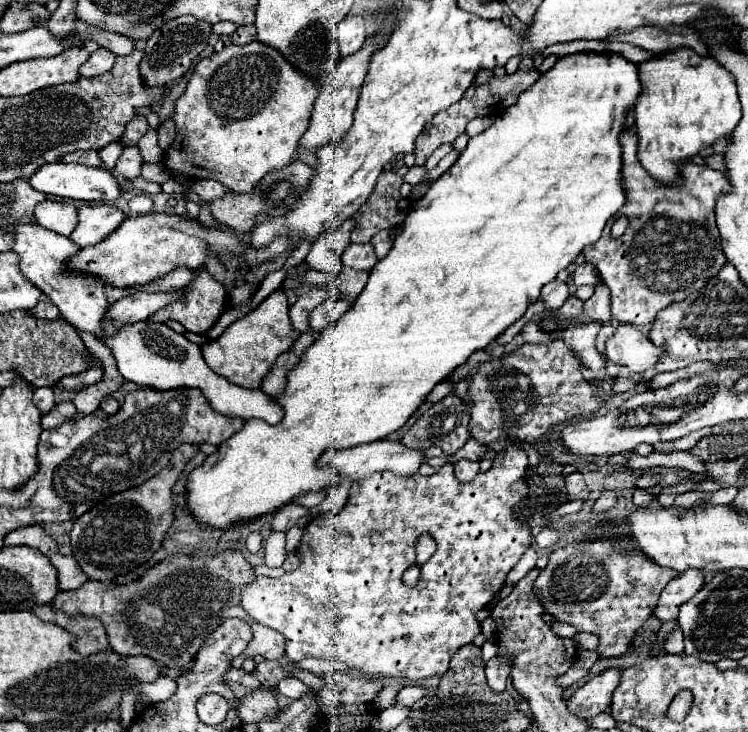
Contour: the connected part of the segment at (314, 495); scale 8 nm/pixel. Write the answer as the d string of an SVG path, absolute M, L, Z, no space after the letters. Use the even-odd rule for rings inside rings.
M323 490L323 494L322 491L320 491L320 494L319 492L309 492L306 495L302 495L299 498L294 499L293 502L297 504L301 504L311 509L319 505L319 503L321 503L322 500L324 500L324 498L325 498L325 491ZM322 495L323 495L323 499L322 499Z

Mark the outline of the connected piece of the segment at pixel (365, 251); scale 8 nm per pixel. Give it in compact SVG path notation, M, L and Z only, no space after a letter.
M350 244L342 256L342 264L354 270L370 270L376 262L372 244Z

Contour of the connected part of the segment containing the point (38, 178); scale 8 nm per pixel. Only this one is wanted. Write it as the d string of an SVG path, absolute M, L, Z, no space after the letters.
M64 162L44 164L44 168L40 168L40 172L36 172L28 182L38 192L60 196L60 198L74 198L74 200L88 200L88 202L96 202L96 200L112 202L120 196L120 184L112 172L104 168L88 168L84 164L64 164Z

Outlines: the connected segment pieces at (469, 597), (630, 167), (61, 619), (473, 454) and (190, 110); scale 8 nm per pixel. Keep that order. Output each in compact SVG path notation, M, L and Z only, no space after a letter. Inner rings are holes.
M510 444L506 452L500 452L492 464L492 468L484 474L478 474L476 480L472 482L458 482L454 478L452 464L444 464L436 470L432 476L422 476L422 474L412 474L412 476L394 476L392 472L378 472L376 476L364 478L360 482L354 482L350 488L350 496L346 506L338 514L320 514L304 530L304 536L300 540L298 552L300 552L300 566L292 572L284 572L280 578L270 578L270 576L256 576L250 584L244 586L240 606L248 612L252 620L256 620L262 626L268 626L276 632L280 632L286 638L286 660L290 666L298 664L304 658L326 658L326 660L338 660L348 666L350 672L358 672L370 680L382 680L382 678L398 678L404 680L406 684L418 684L424 678L432 676L444 676L450 668L452 656L462 648L464 644L470 644L474 636L480 634L480 622L476 614L490 604L492 598L498 596L502 586L506 584L508 572L518 564L522 554L530 548L532 544L532 528L528 524L528 518L522 518L514 512L514 506L522 502L528 496L528 484L524 480L528 468L528 458L522 448L516 448L516 444ZM424 532L430 532L438 544L434 556L422 564L420 568L420 580L416 586L406 586L402 582L402 574L416 562L416 538Z
M626 128L620 138L622 172L628 186L628 204L620 214L628 216L630 226L618 240L610 238L610 230L604 230L600 240L584 248L582 254L610 288L612 318L650 328L658 312L674 302L686 300L692 292L700 292L726 264L726 258L720 252L714 206L732 186L722 172L688 162L684 164L684 188L680 188L680 192L668 192L668 188L652 184L648 172L644 172L636 160L634 128Z
M50 604L34 608L34 614L40 616L42 620L52 620L58 626L66 628L68 632L72 632L74 636L78 636L78 642L74 644L74 648L80 650L84 656L100 652L100 650L102 652L110 650L108 640L106 640L106 632L104 632L102 624L96 622L96 618L84 618L84 616L70 618L64 612L52 612Z
M472 438L456 452L456 454L452 454L452 456L448 456L448 460L454 464L454 462L458 462L458 460L480 460L480 456L486 452L488 448L480 448L480 444L476 444Z
M250 42L246 46L226 46L222 52L218 54L210 54L208 58L200 60L194 68L194 74L184 90L184 94L176 100L176 112L174 112L174 122L176 122L176 138L174 138L174 144L170 146L168 152L164 152L164 164L170 168L170 170L178 170L190 178L212 178L212 180L218 180L222 184L226 184L228 188L232 188L234 192L252 192L260 180L268 174L268 172L274 172L274 170L282 170L286 168L290 162L292 162L292 152L296 150L296 144L300 140L300 136L308 130L308 122L310 122L310 114L312 114L312 106L314 106L314 100L318 98L320 90L322 90L324 84L320 84L318 80L302 74L300 70L296 70L276 48L272 46L266 46L262 42Z

